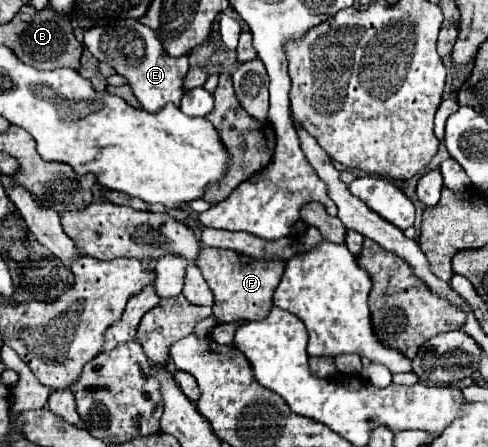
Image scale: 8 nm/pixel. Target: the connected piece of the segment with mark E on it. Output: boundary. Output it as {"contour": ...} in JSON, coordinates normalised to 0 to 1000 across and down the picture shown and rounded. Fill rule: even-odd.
{"contour":[[[254,43],[246,56],[238,60],[184,60],[172,69],[172,105],[201,132],[201,136],[217,136],[234,150],[238,163],[262,172],[266,195],[275,204],[275,213],[283,217],[283,226],[291,230],[291,239],[307,253],[320,253],[324,244],[332,244],[340,230],[357,230],[369,235],[373,217],[377,217],[377,172],[385,163],[385,128],[348,128],[324,83],[316,78],[311,65],[303,65],[299,56],[291,56],[279,43]]]}

